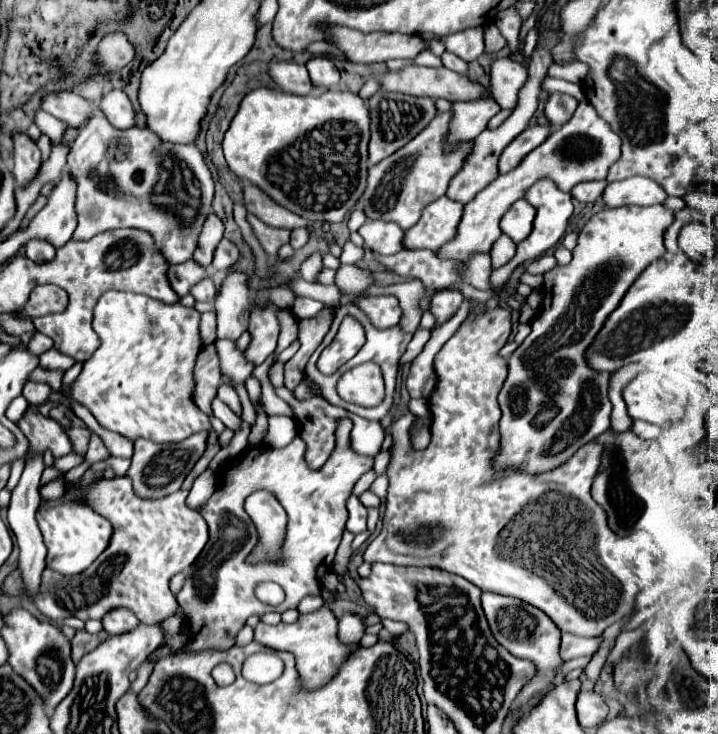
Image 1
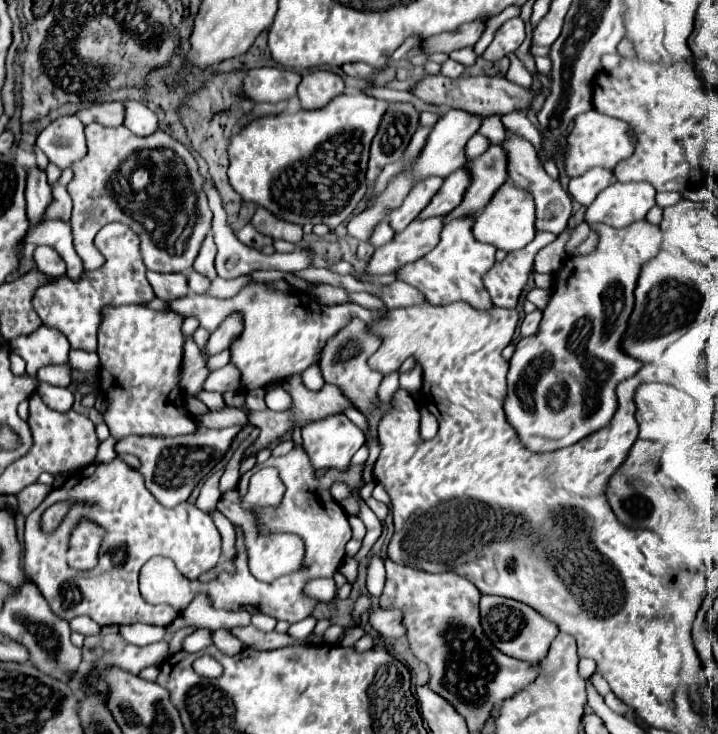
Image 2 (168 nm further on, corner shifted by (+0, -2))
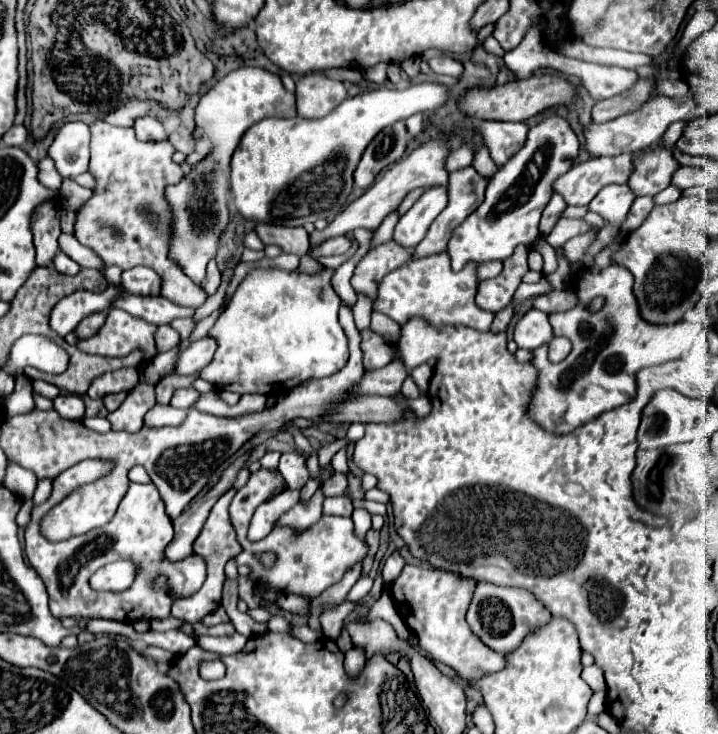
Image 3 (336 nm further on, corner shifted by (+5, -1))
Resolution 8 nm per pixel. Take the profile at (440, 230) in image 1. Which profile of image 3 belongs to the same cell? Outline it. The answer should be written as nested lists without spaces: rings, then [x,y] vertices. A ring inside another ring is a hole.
[[[388,241],[378,245],[366,253],[366,257],[356,265],[354,275],[350,279],[356,293],[362,293],[376,301],[380,281],[394,269],[406,265],[412,257],[412,251],[404,247],[396,247],[396,241]]]

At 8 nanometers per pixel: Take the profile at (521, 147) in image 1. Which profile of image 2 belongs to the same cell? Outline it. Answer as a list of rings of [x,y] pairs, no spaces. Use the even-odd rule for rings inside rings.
[[[503,144],[491,146],[485,154],[469,160],[469,172],[471,172],[471,186],[461,202],[459,208],[449,212],[449,220],[465,214],[475,214],[489,204],[491,196],[501,188],[501,184],[507,182],[509,172],[507,172],[507,154]]]

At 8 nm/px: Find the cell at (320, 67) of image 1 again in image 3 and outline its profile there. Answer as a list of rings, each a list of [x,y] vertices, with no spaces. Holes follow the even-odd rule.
[[[308,73],[296,81],[298,115],[304,119],[326,117],[344,101],[344,97],[344,85],[330,81],[320,73]]]

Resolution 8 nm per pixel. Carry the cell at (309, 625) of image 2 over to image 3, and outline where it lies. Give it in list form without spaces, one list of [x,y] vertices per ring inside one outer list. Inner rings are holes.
[[[274,615],[274,617],[268,621],[268,629],[274,631],[274,633],[290,633],[288,625],[290,625],[290,623],[288,623],[282,615]]]

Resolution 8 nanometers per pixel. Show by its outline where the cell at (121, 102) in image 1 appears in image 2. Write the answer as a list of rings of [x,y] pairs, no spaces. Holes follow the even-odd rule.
[[[123,100],[121,104],[125,108],[123,126],[129,128],[133,134],[149,136],[157,130],[157,116],[145,104],[135,102],[135,100]]]

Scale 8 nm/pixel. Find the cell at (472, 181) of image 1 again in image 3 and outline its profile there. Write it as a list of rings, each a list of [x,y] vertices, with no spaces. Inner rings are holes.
[[[432,187],[428,189],[398,221],[394,229],[394,241],[400,247],[414,249],[428,233],[428,227],[432,225],[432,219],[438,217],[438,213],[446,207],[448,195],[446,187]]]

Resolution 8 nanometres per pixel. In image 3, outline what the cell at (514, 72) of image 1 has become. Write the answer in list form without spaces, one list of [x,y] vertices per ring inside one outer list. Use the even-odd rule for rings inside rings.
[[[474,135],[474,143],[478,145],[478,151],[476,151],[476,157],[474,157],[472,167],[474,167],[482,177],[492,177],[492,175],[498,171],[498,165],[490,159],[488,151],[482,147],[480,139],[476,139],[476,135]]]

